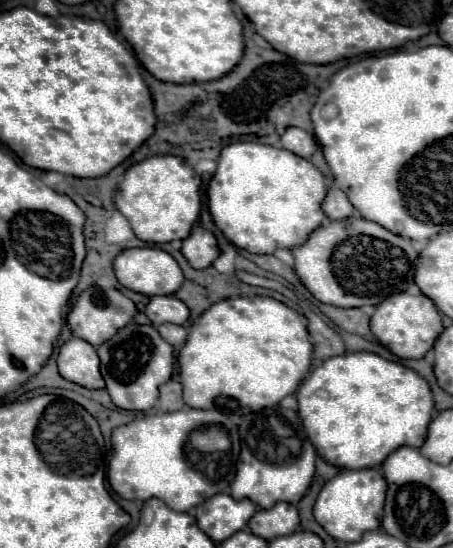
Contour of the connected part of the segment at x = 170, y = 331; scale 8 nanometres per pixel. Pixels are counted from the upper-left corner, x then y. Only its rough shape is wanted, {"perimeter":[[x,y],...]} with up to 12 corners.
{"perimeter":[[161,324],[157,330],[171,346],[181,346],[187,330],[177,324]]}

